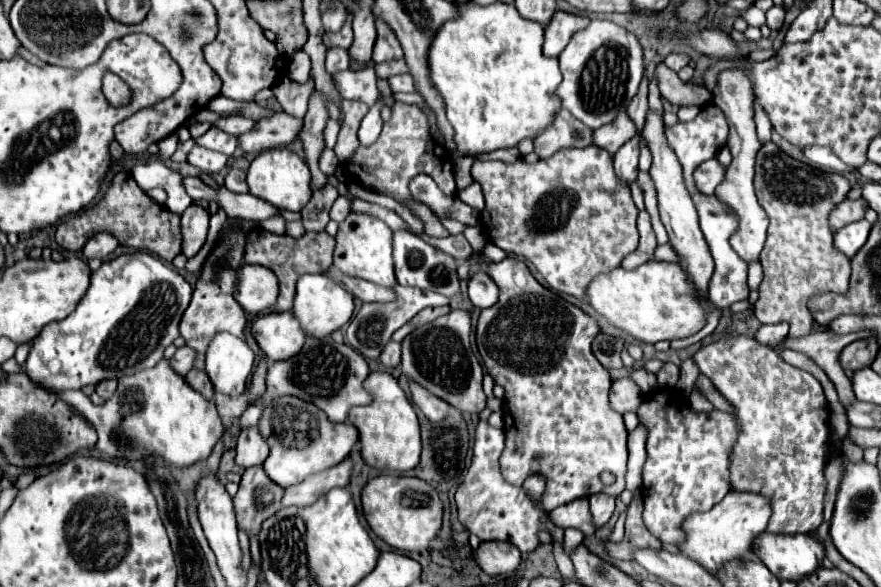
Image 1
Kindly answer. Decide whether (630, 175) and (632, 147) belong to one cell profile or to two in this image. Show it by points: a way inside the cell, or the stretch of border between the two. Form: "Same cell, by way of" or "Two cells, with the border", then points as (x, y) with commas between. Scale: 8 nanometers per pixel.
Same cell, by way of (625, 160)

